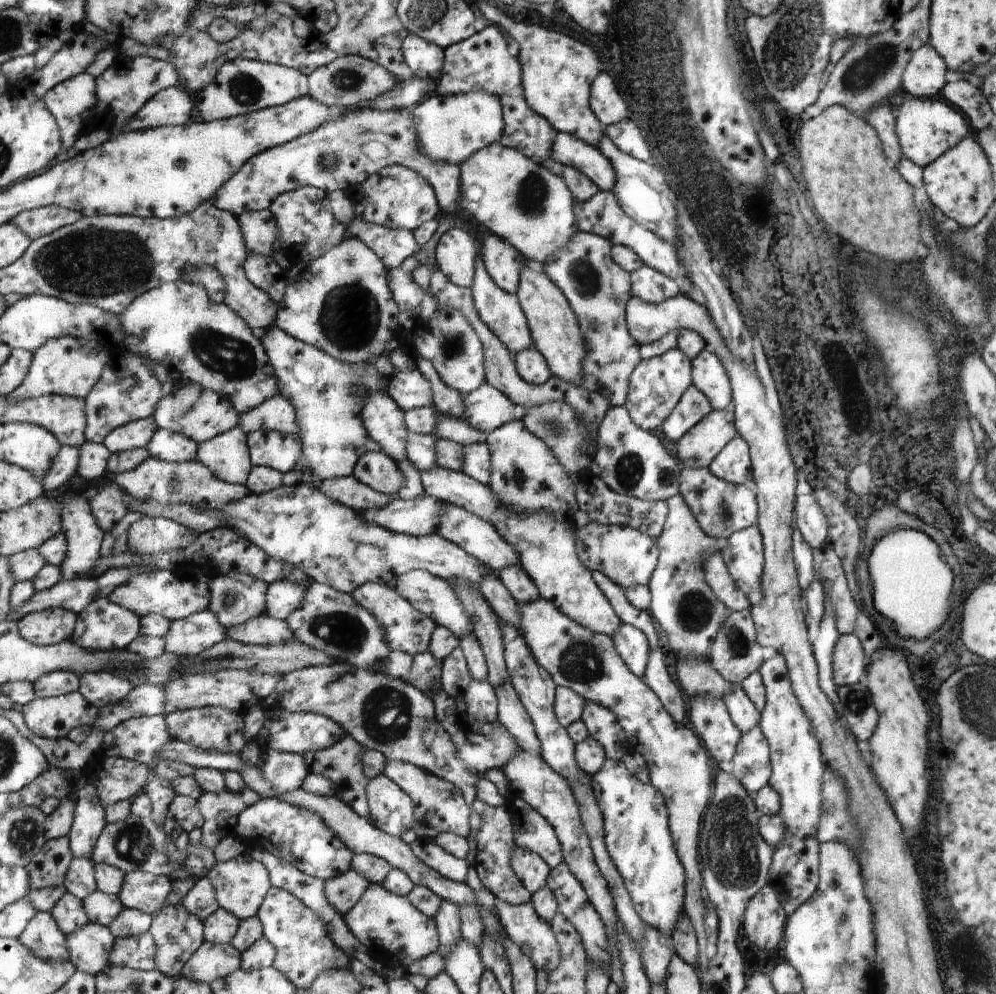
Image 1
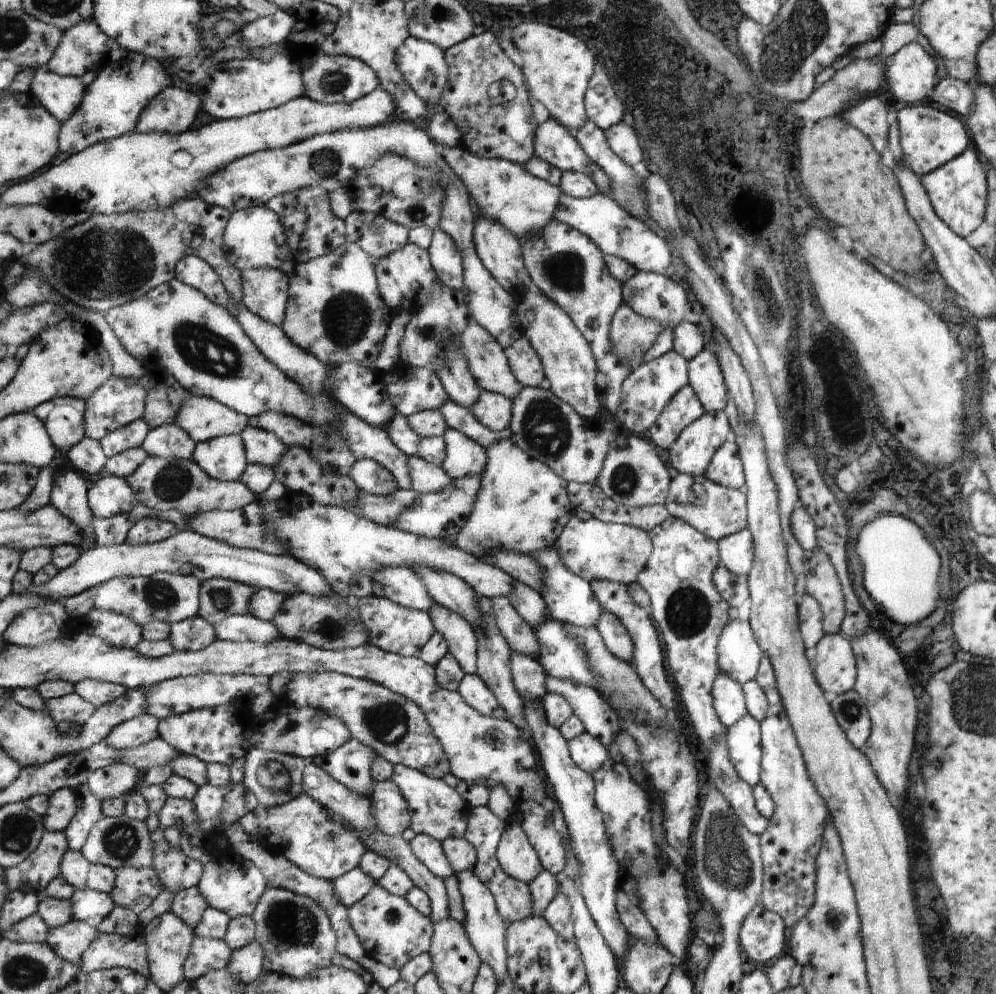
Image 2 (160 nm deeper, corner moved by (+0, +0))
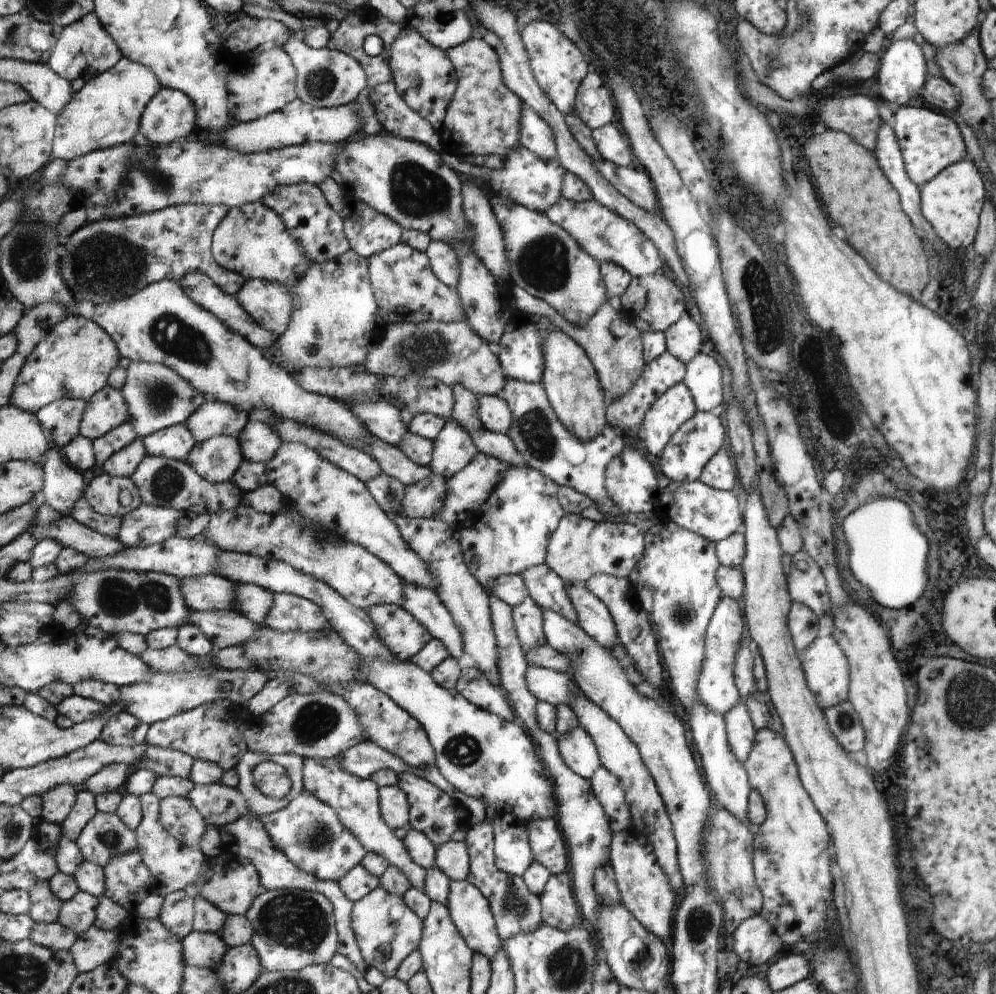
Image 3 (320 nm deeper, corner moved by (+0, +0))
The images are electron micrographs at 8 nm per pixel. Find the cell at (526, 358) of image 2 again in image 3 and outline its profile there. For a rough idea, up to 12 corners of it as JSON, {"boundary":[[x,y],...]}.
{"boundary":[[513,315],[495,344],[505,376],[541,383],[546,317]]}

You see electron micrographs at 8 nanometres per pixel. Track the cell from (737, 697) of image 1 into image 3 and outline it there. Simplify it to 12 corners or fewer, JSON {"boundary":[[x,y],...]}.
{"boundary":[[726,596],[705,634],[701,702],[723,717],[742,700],[744,616]]}

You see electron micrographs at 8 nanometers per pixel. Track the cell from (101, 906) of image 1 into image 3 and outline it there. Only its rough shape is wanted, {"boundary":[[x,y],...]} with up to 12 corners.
{"boundary":[[79,890],[56,922],[81,934],[93,925],[97,897]]}

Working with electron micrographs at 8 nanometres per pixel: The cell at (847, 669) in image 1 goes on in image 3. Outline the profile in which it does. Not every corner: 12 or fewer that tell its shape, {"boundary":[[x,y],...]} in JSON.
{"boundary":[[836,639],[801,654],[808,686],[825,710],[848,698],[849,664]]}

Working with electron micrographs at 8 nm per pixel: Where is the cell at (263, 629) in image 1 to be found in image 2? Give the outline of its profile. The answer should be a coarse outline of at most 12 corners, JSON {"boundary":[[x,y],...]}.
{"boundary":[[230,615],[214,626],[221,641],[269,643],[280,638],[272,621]]}

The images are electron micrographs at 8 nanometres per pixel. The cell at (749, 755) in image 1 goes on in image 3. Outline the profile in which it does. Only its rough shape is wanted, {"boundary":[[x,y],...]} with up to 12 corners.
{"boundary":[[744,700],[724,717],[730,748],[743,763],[757,729]]}

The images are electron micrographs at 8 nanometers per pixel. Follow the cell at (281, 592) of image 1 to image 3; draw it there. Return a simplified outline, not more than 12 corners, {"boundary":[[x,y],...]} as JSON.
{"boundary":[[236,584],[237,613],[264,627],[273,592]]}

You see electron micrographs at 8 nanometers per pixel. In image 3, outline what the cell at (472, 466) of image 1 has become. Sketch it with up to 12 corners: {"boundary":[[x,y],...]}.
{"boundary":[[452,418],[433,440],[428,468],[446,479],[479,452]]}

